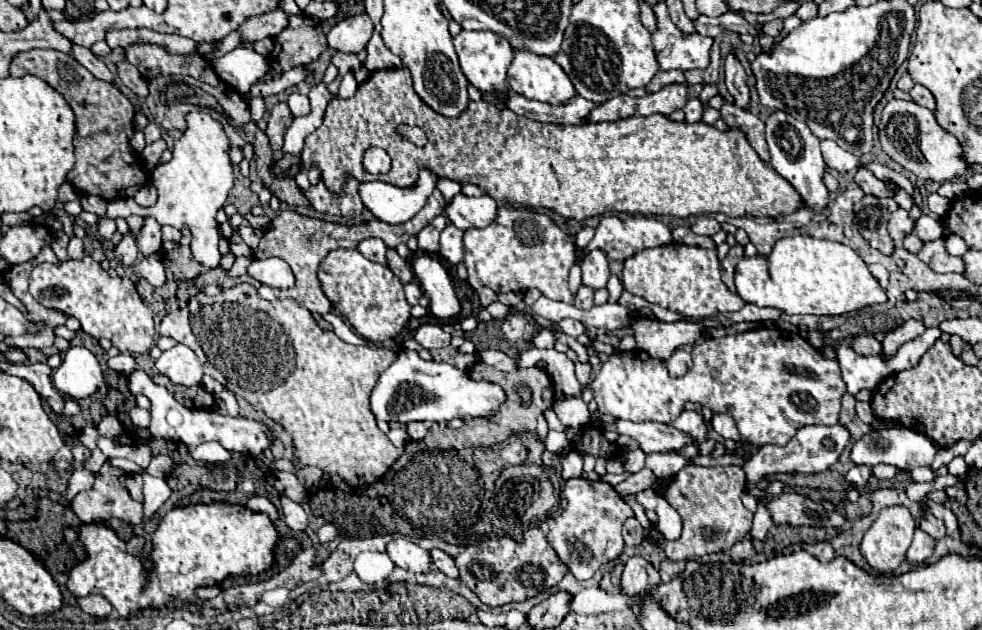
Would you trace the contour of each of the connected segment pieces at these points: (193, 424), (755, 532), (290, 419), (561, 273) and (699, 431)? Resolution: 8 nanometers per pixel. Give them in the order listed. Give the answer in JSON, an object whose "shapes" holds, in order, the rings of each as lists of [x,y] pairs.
{"shapes":[[[[135,369],[127,375],[129,379],[129,391],[133,395],[145,395],[151,401],[151,425],[149,425],[149,435],[151,439],[165,439],[165,441],[181,441],[187,447],[197,447],[205,441],[217,441],[221,443],[227,451],[237,451],[237,453],[247,453],[247,455],[259,455],[271,445],[271,433],[265,425],[245,419],[245,417],[223,417],[215,411],[199,411],[199,409],[187,409],[175,397],[165,389],[159,387],[151,381],[151,377]]],[[[759,503],[759,509],[757,509],[757,513],[755,513],[753,527],[751,527],[751,537],[757,539],[757,541],[763,541],[771,525],[773,525],[773,521],[771,521],[769,511],[763,507],[763,503]]],[[[241,283],[241,285],[235,285],[235,287],[231,287],[231,289],[225,289],[225,291],[223,291],[221,295],[217,295],[217,297],[209,297],[209,295],[205,295],[205,293],[197,293],[195,297],[189,299],[189,311],[181,311],[181,309],[169,311],[169,313],[163,317],[161,325],[159,325],[159,333],[161,333],[161,335],[169,335],[169,337],[173,337],[175,341],[179,341],[179,343],[183,343],[183,345],[187,345],[187,347],[191,347],[203,363],[205,363],[205,355],[207,355],[207,361],[209,361],[211,365],[215,365],[215,367],[223,373],[223,377],[227,379],[227,389],[229,389],[229,391],[233,391],[235,395],[245,397],[257,411],[263,411],[269,419],[273,419],[275,423],[283,425],[285,431],[289,431],[289,435],[293,437],[293,455],[295,455],[303,465],[315,465],[315,467],[319,467],[319,469],[323,469],[323,471],[327,471],[327,473],[339,475],[339,477],[341,477],[347,485],[351,485],[353,489],[365,489],[365,487],[373,485],[375,481],[379,481],[379,479],[387,473],[387,469],[403,455],[403,451],[399,451],[399,449],[387,439],[387,435],[385,435],[383,431],[379,431],[379,427],[377,427],[377,423],[375,423],[375,415],[373,415],[371,409],[369,409],[369,395],[371,395],[371,389],[375,387],[379,375],[381,375],[381,373],[395,361],[395,357],[397,357],[393,351],[383,349],[383,347],[373,347],[373,345],[367,345],[367,347],[349,345],[349,343],[345,343],[345,341],[341,341],[333,331],[323,331],[323,329],[317,325],[317,321],[311,317],[311,313],[309,313],[307,309],[299,307],[297,301],[293,301],[293,299],[283,299],[283,301],[273,301],[273,303],[271,303],[271,301],[265,301],[263,297],[257,295],[257,289],[251,287],[249,283]]],[[[499,207],[495,221],[485,229],[467,229],[463,243],[463,263],[469,273],[467,281],[473,289],[489,287],[497,293],[525,293],[529,289],[539,289],[549,299],[573,303],[567,277],[577,259],[575,243],[573,237],[563,233],[547,215],[529,209]]],[[[683,411],[673,421],[673,427],[677,427],[679,431],[685,431],[685,435],[693,435],[693,443],[703,443],[709,431],[703,415],[699,415],[697,411]]]]}

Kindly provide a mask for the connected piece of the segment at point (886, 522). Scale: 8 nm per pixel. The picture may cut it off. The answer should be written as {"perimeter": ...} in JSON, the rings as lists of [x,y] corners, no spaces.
{"perimeter":[[[887,507],[865,533],[859,551],[871,569],[893,573],[905,561],[913,531],[915,521],[907,507]]]}

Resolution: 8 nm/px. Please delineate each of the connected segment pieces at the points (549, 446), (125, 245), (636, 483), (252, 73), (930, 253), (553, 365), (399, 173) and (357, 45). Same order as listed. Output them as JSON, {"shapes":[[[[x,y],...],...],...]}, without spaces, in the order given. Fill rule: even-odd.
{"shapes":[[[[549,431],[547,439],[545,439],[545,449],[551,451],[551,453],[563,453],[565,449],[569,449],[569,441],[567,441],[565,433]]],[[[133,233],[125,235],[121,239],[121,243],[115,247],[115,255],[117,255],[117,259],[121,261],[123,267],[133,267],[135,261],[137,261],[137,253],[139,253],[139,249],[137,249],[137,237]]],[[[643,467],[639,473],[627,477],[627,479],[625,479],[623,483],[619,483],[619,485],[615,485],[615,491],[617,491],[621,497],[625,497],[627,493],[639,493],[639,491],[651,487],[653,481],[655,481],[653,471],[647,469],[647,467]]],[[[243,45],[235,47],[227,55],[211,63],[219,79],[223,83],[229,83],[239,93],[247,93],[249,87],[269,71],[267,59],[255,53],[251,47],[243,47]]],[[[943,239],[925,243],[923,249],[917,253],[917,257],[937,273],[949,273],[949,271],[961,273],[965,269],[961,257],[953,257],[945,251],[945,241]]],[[[531,347],[525,353],[517,357],[519,367],[533,367],[537,361],[547,363],[547,373],[555,385],[557,391],[563,391],[567,397],[577,397],[583,389],[581,383],[577,381],[573,361],[555,349],[537,349]]],[[[407,67],[373,71],[369,79],[357,87],[353,97],[333,97],[325,109],[321,127],[307,135],[301,157],[283,153],[283,157],[277,159],[271,169],[277,177],[281,177],[297,163],[301,163],[305,169],[311,169],[313,163],[333,195],[343,195],[343,187],[349,177],[357,179],[359,183],[383,181],[395,187],[413,187],[419,177],[419,169],[427,167],[439,179],[453,179],[461,185],[479,185],[483,193],[495,201],[521,203],[533,209],[545,207],[563,215],[565,219],[577,221],[609,211],[631,215],[673,215],[683,219],[703,213],[725,213],[727,217],[777,217],[803,207],[797,191],[781,175],[777,175],[773,167],[767,167],[759,159],[739,129],[721,133],[703,121],[689,125],[685,121],[671,121],[665,115],[627,117],[611,123],[603,121],[583,125],[555,125],[519,117],[511,109],[497,109],[485,101],[471,101],[467,111],[451,119],[435,113],[419,99],[419,95],[413,91],[411,73]],[[399,123],[421,127],[427,133],[429,143],[425,147],[417,147],[405,141],[395,133]],[[373,145],[385,149],[393,159],[391,171],[387,175],[369,175],[361,165],[365,149]]],[[[367,13],[339,21],[327,35],[329,47],[343,53],[359,53],[367,47],[373,33],[373,21]]]]}

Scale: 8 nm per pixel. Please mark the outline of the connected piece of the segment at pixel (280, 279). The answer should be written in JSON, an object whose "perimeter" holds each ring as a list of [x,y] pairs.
{"perimeter":[[[279,257],[253,259],[247,273],[251,277],[255,277],[259,283],[269,285],[269,287],[277,287],[277,289],[289,289],[295,283],[295,275],[293,275],[291,267]]]}

